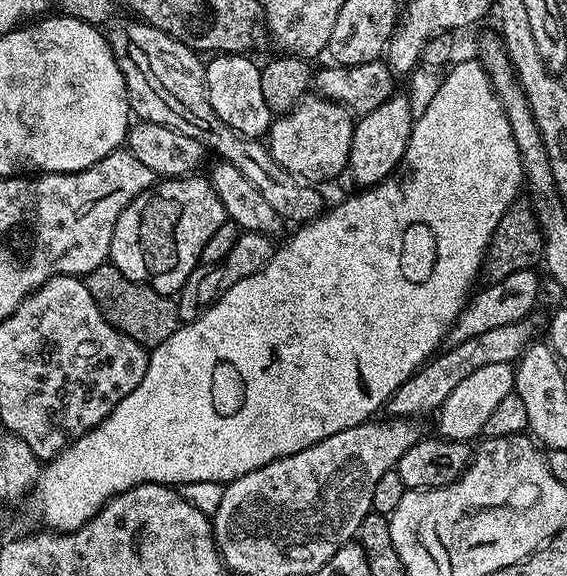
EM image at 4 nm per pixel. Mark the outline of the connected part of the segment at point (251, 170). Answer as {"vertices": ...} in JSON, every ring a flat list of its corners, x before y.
{"vertices":[[113,18,107,24,106,38,128,90,131,114,137,120,166,125,170,129,178,129,178,133,186,133,186,137,197,139,211,154,213,151,223,162,234,165,234,169,238,169,238,173,242,173,242,177,246,177,246,181,266,197,270,209,274,209,281,220,293,219,293,224,299,225,324,214,326,202,320,196,319,186,282,169,260,139,251,139,230,129,230,125,214,113,204,80,206,63,197,52,182,41,162,33,162,29,120,18]]}

